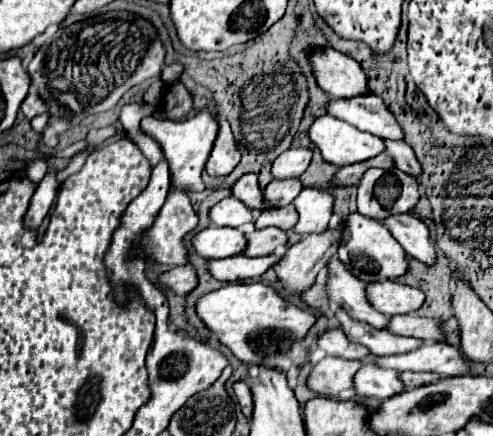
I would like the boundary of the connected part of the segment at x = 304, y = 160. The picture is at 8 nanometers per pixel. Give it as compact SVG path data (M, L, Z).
M288 148L276 158L272 164L274 178L298 178L310 164L312 150L310 148Z

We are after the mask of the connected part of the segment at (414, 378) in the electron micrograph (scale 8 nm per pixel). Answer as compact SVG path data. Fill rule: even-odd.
M402 372L402 380L406 388L418 388L424 384L432 384L440 378L442 378L440 374L432 374L432 372Z

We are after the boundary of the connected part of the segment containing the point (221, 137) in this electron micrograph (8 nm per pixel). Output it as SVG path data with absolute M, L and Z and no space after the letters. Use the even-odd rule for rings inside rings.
M218 118L220 122L220 132L218 132L218 138L216 138L216 144L214 144L214 150L208 158L208 164L206 164L206 172L210 176L228 176L240 162L240 150L234 142L234 136L232 136L232 130L230 130L230 124L222 118Z

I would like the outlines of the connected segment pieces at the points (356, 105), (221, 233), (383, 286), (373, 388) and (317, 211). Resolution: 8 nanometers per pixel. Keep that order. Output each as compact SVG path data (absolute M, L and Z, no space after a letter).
M374 94L356 96L352 100L332 100L328 104L328 114L384 140L404 138L404 132L394 114L388 110L384 100Z
M210 226L194 236L192 246L206 260L220 260L242 254L246 250L246 236L238 228Z
M394 280L368 284L366 292L368 292L370 304L374 304L374 308L386 316L416 312L424 304L424 298L426 298L424 292L420 292L418 288L404 286Z
M364 364L362 370L356 374L356 384L354 384L358 396L372 396L378 400L392 398L400 392L404 392L404 384L400 380L398 370L386 370L376 364Z
M304 188L298 194L298 198L294 200L294 206L296 206L296 212L300 214L300 220L294 226L294 232L298 232L298 234L324 232L324 228L328 228L328 220L332 216L334 196L326 190Z

